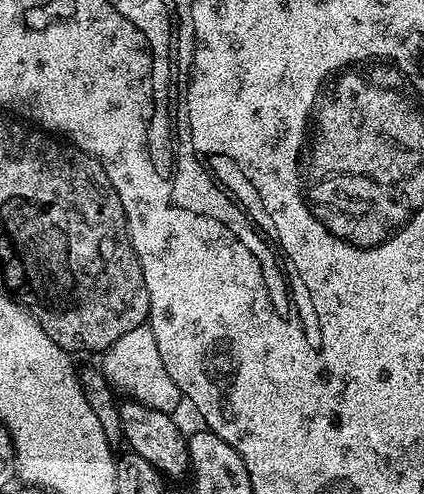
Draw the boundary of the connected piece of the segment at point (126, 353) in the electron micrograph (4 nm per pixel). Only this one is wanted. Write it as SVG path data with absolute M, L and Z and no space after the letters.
M148 323L141 324L135 330L123 334L119 342L115 342L103 353L103 361L99 368L106 379L118 393L126 392L130 401L142 404L155 410L176 413L177 403L183 397L179 386L171 382L171 374L167 374L167 366L163 366L163 358L159 355L159 342L155 342L155 334Z

